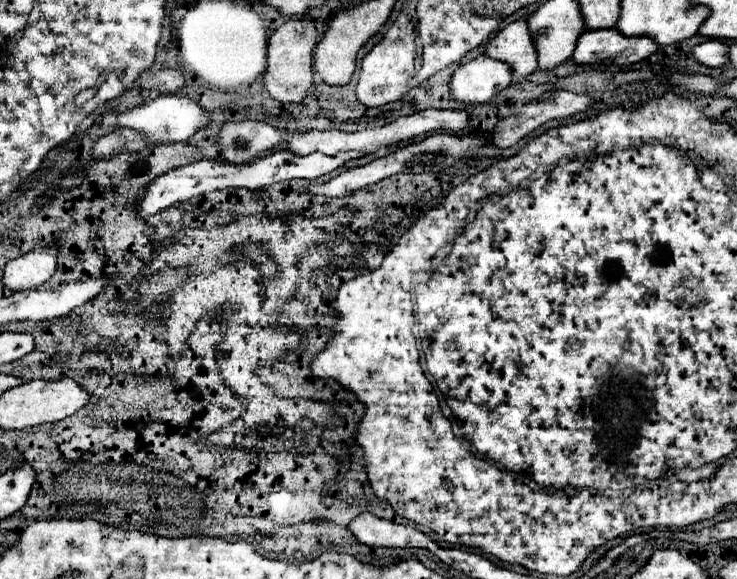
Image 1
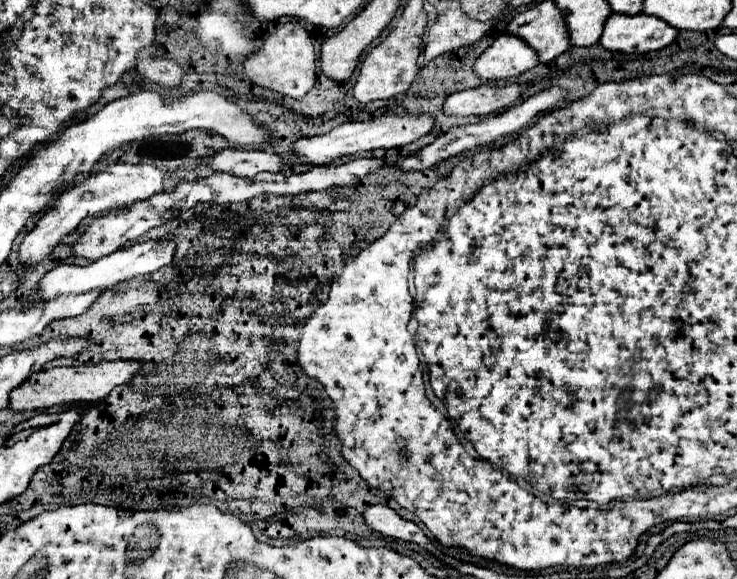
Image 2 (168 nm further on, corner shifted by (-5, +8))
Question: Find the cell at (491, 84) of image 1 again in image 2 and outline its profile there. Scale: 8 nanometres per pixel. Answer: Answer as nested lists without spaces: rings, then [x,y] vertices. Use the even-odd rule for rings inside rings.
[[[500,34],[494,44],[476,60],[474,72],[484,82],[514,78],[538,64],[538,54],[522,38]]]

